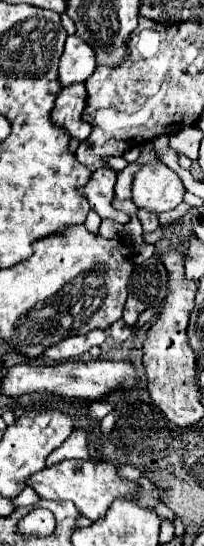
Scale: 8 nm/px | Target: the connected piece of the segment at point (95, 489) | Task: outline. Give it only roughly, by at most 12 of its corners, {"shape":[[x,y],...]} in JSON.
{"shape":[[62,460],[30,476],[44,500],[102,518],[116,498],[162,502],[146,476],[120,480],[106,462]]}

